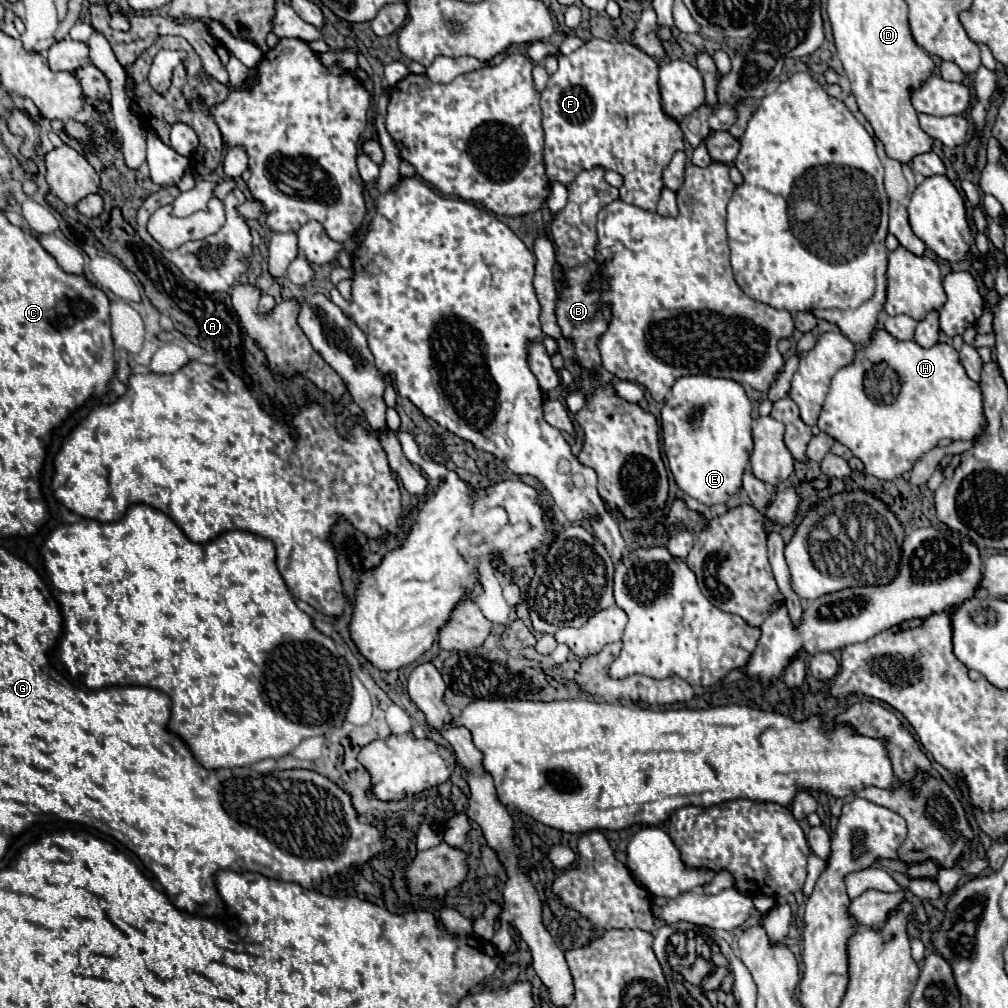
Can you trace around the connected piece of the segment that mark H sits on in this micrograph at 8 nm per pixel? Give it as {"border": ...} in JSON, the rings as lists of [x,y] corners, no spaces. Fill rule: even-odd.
{"border":[[[881,328],[875,330],[873,340],[867,348],[859,348],[855,362],[847,368],[841,368],[833,376],[829,394],[825,398],[819,416],[821,432],[845,444],[865,464],[865,472],[881,480],[895,480],[903,472],[909,472],[913,468],[913,462],[921,458],[925,452],[933,450],[941,438],[951,438],[951,440],[977,438],[981,434],[983,422],[985,418],[983,418],[981,388],[977,382],[969,380],[957,356],[957,350],[953,346],[939,342],[933,348],[921,348],[913,340],[899,342]],[[877,360],[885,360],[897,372],[897,376],[901,376],[901,392],[897,394],[897,400],[893,400],[893,404],[873,404],[873,400],[865,396],[865,388],[861,388],[861,380],[865,378],[865,372],[869,372],[869,368],[873,368]]]}

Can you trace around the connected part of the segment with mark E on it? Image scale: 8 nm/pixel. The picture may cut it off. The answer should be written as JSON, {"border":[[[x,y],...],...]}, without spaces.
{"border":[[[707,374],[681,376],[671,390],[673,396],[661,408],[661,430],[663,452],[675,482],[703,504],[725,504],[741,488],[741,476],[753,450],[751,400],[735,380]]]}

